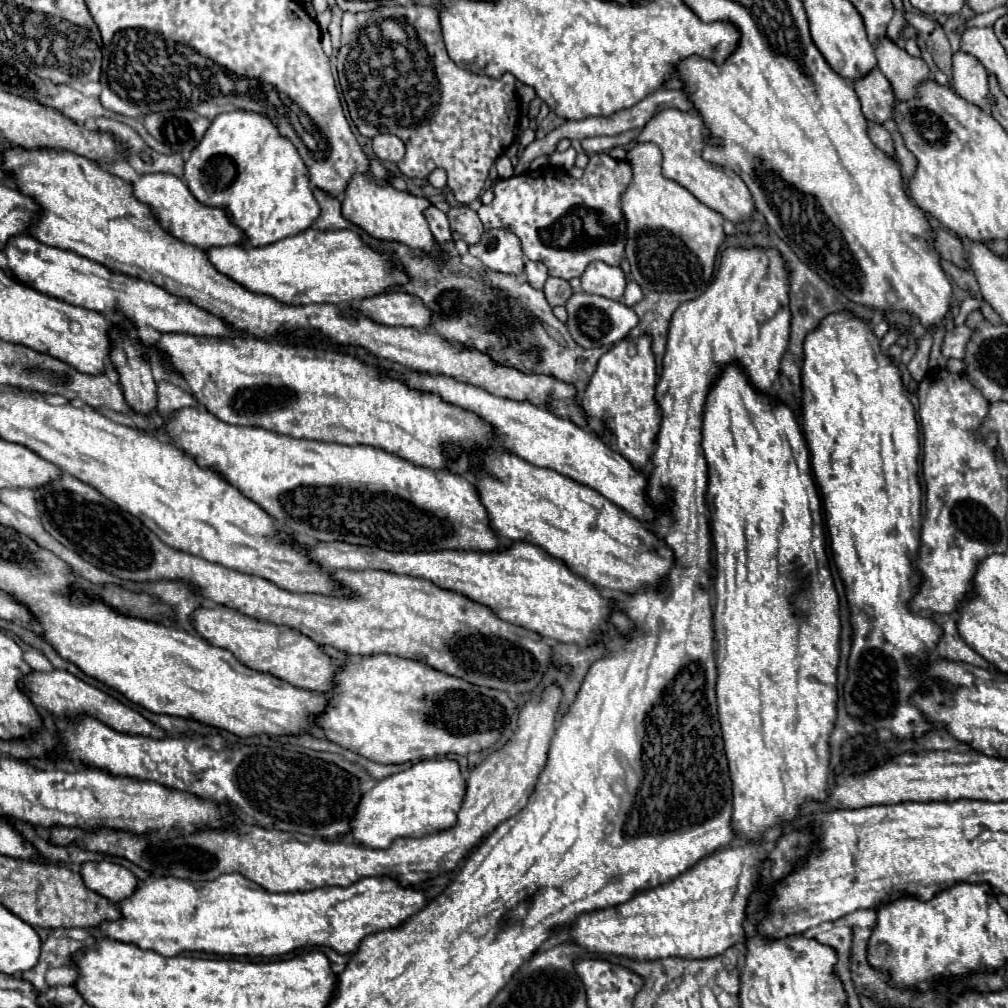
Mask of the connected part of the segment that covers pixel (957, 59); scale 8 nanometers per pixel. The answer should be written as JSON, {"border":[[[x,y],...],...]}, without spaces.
{"border":[[[962,50],[956,52],[952,56],[952,74],[956,94],[980,108],[988,108],[988,72],[974,56]]]}

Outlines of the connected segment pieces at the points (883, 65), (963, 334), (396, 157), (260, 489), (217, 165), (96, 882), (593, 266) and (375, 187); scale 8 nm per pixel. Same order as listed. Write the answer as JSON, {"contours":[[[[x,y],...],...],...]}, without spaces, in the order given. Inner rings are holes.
{"contours":[[[[888,36],[876,42],[878,70],[888,78],[898,100],[910,100],[916,96],[920,82],[930,78],[930,68],[922,58],[910,56],[904,48],[892,42]]],[[[956,326],[952,332],[944,334],[942,342],[942,354],[944,358],[964,358],[964,346],[970,338],[970,328],[968,326]]],[[[378,134],[372,138],[374,154],[382,162],[400,162],[404,158],[404,144],[396,136],[390,134]]],[[[182,408],[178,412],[174,412],[172,420],[164,424],[162,428],[164,434],[170,436],[172,444],[178,446],[180,450],[192,454],[196,458],[196,462],[200,466],[212,468],[218,474],[222,474],[232,486],[236,486],[244,496],[248,496],[250,500],[254,500],[258,506],[262,506],[274,520],[276,524],[282,524],[282,528],[292,530],[300,540],[306,542],[348,542],[348,544],[360,544],[360,546],[376,546],[388,552],[434,552],[434,550],[464,550],[464,552],[498,552],[504,546],[498,540],[498,534],[494,532],[494,528],[490,526],[490,518],[488,512],[484,508],[484,504],[480,502],[478,496],[478,488],[468,482],[468,478],[452,474],[448,470],[430,470],[430,468],[422,468],[422,466],[414,466],[412,462],[402,460],[396,454],[390,454],[386,450],[380,448],[372,448],[372,446],[346,446],[346,444],[334,444],[334,442],[318,442],[318,440],[300,440],[300,438],[292,438],[292,436],[284,436],[284,434],[276,434],[264,428],[252,428],[252,426],[232,426],[226,424],[222,420],[218,420],[214,414],[210,412],[200,412],[196,408]]],[[[232,110],[226,114],[218,114],[210,128],[206,130],[200,144],[192,150],[186,166],[184,180],[190,192],[206,206],[216,206],[228,210],[232,222],[244,230],[248,246],[268,246],[282,238],[304,232],[318,218],[320,206],[310,188],[308,168],[304,166],[298,150],[290,140],[286,140],[276,124],[258,112],[248,110]]],[[[84,862],[80,864],[80,874],[86,886],[110,902],[120,902],[130,896],[138,884],[134,874],[114,862]]],[[[590,262],[586,272],[582,274],[584,292],[606,296],[612,300],[620,300],[626,288],[626,274],[620,266],[610,266],[606,262]]],[[[366,172],[366,174],[354,174],[350,178],[346,192],[342,196],[342,216],[378,240],[396,240],[406,246],[422,248],[426,252],[438,254],[440,248],[434,244],[432,232],[422,214],[422,210],[428,204],[430,202],[426,198],[418,198],[408,192],[400,192],[390,182],[378,180],[376,176]]]]}

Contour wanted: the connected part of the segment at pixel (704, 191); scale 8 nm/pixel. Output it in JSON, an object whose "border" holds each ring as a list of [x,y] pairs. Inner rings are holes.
{"border":[[[670,108],[670,110],[660,110],[658,114],[654,114],[654,118],[642,128],[642,132],[636,140],[638,142],[650,140],[662,150],[662,156],[664,156],[662,174],[664,174],[664,178],[670,178],[670,180],[682,184],[702,204],[720,212],[724,218],[728,218],[732,222],[742,222],[754,210],[752,196],[750,196],[746,184],[740,180],[740,176],[736,176],[732,170],[702,160],[700,154],[702,154],[704,132],[706,132],[706,128],[704,128],[704,122],[700,120],[698,114]]]}

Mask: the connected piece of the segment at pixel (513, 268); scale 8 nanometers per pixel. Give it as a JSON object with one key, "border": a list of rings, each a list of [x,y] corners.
{"border":[[[508,228],[484,230],[480,242],[470,246],[468,252],[476,256],[486,268],[496,272],[520,274],[524,268],[520,238]]]}

